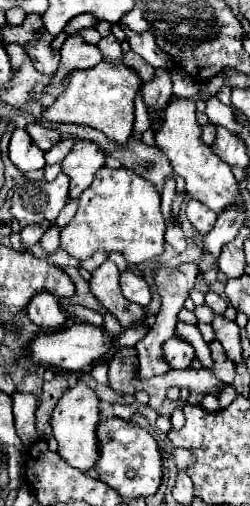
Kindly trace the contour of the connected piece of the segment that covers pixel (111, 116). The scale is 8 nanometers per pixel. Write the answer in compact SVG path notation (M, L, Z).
M106 62L86 68L86 70L72 70L68 74L68 84L64 92L42 112L44 120L50 122L72 122L84 124L104 132L110 140L124 144L132 134L134 124L134 96L142 80L122 62Z

